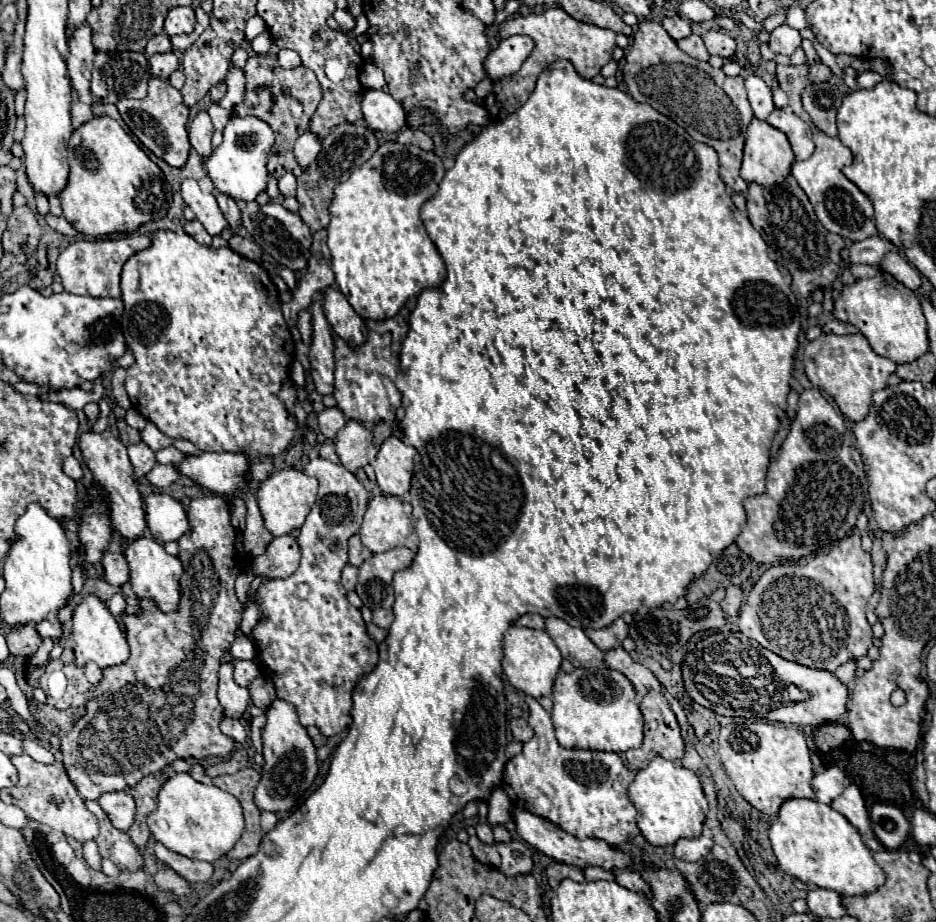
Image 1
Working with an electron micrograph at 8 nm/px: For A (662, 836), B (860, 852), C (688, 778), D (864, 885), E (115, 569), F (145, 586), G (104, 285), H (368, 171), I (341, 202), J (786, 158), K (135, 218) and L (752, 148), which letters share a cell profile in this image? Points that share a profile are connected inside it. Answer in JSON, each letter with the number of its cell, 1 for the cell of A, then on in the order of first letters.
{"A":1,"B":2,"C":1,"D":2,"E":3,"F":4,"G":5,"H":6,"I":6,"J":7,"K":8,"L":7}

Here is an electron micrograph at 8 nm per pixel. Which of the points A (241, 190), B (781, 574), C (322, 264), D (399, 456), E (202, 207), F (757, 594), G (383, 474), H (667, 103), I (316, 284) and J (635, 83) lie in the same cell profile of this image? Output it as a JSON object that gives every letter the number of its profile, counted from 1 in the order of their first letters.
{"A":1,"B":2,"C":3,"D":4,"E":5,"F":2,"G":4,"H":6,"I":3,"J":6}

